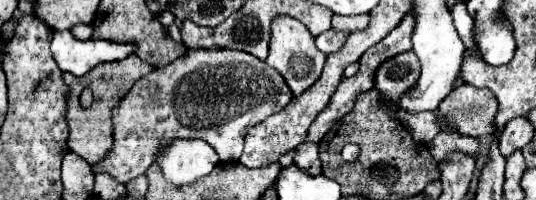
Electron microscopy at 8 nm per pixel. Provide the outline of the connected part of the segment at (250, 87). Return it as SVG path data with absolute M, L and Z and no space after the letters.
M192 49L184 57L172 61L166 67L154 69L148 77L136 81L132 91L114 109L114 147L108 157L94 167L94 173L110 173L120 183L146 173L156 161L156 155L174 139L204 139L222 161L238 161L242 155L244 135L250 127L262 123L266 117L282 111L292 101L292 91L284 77L250 53L236 49Z

